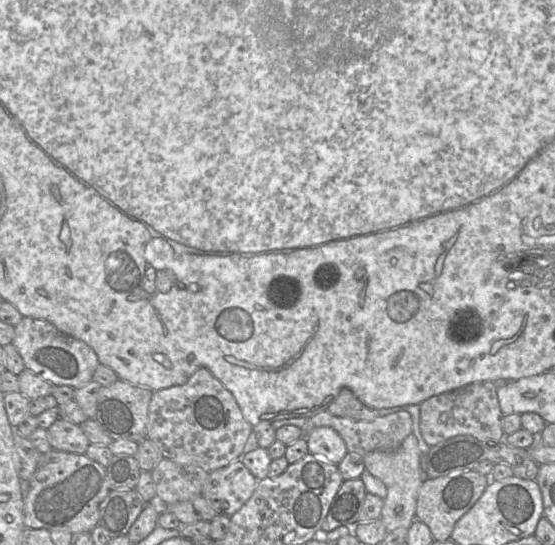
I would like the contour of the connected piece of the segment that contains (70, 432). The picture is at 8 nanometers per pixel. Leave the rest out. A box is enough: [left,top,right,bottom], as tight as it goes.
[48,419,90,454]

